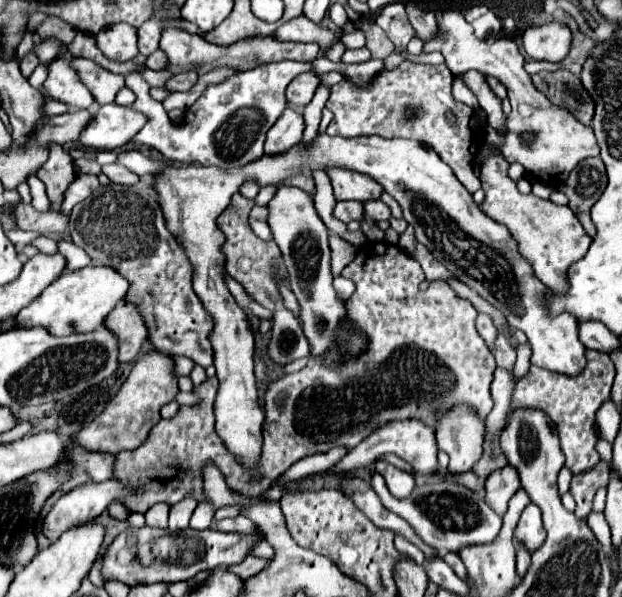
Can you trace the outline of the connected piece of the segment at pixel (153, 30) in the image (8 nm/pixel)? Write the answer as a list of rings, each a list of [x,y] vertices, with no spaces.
[[[152,16],[138,28],[138,48],[142,56],[150,56],[152,52],[158,50],[160,34],[164,28],[182,28],[190,34],[202,34],[198,26],[182,20],[182,18],[162,18],[162,16]]]

